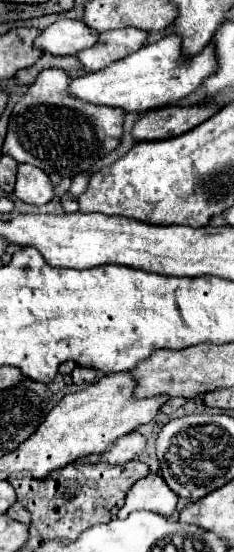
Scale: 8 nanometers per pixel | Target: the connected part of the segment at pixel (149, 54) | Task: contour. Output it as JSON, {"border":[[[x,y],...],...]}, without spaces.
{"border":[[[171,34],[155,44],[143,46],[135,54],[129,54],[127,58],[117,60],[99,72],[75,78],[69,86],[69,94],[93,104],[119,106],[127,112],[147,112],[157,106],[167,106],[189,96],[215,70],[217,70],[217,54],[213,42],[205,46],[199,54],[185,58],[181,48],[181,36]]]}

